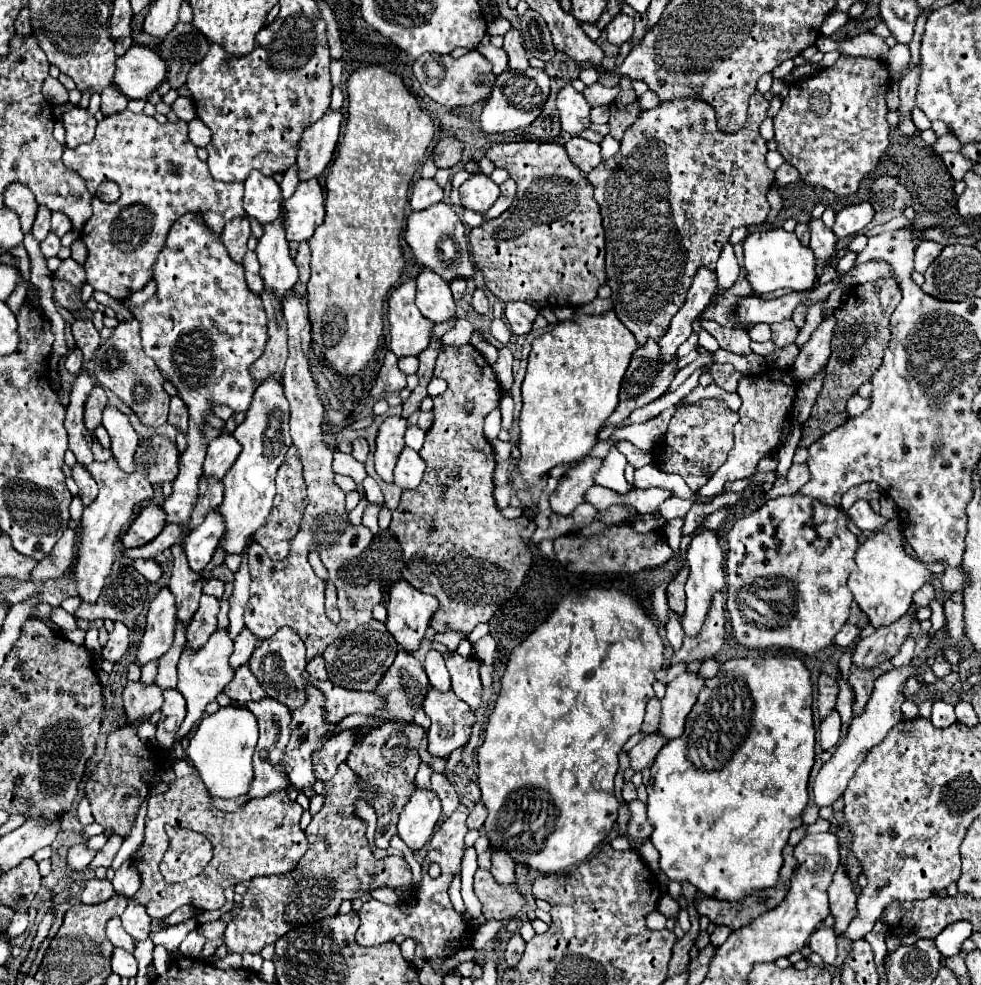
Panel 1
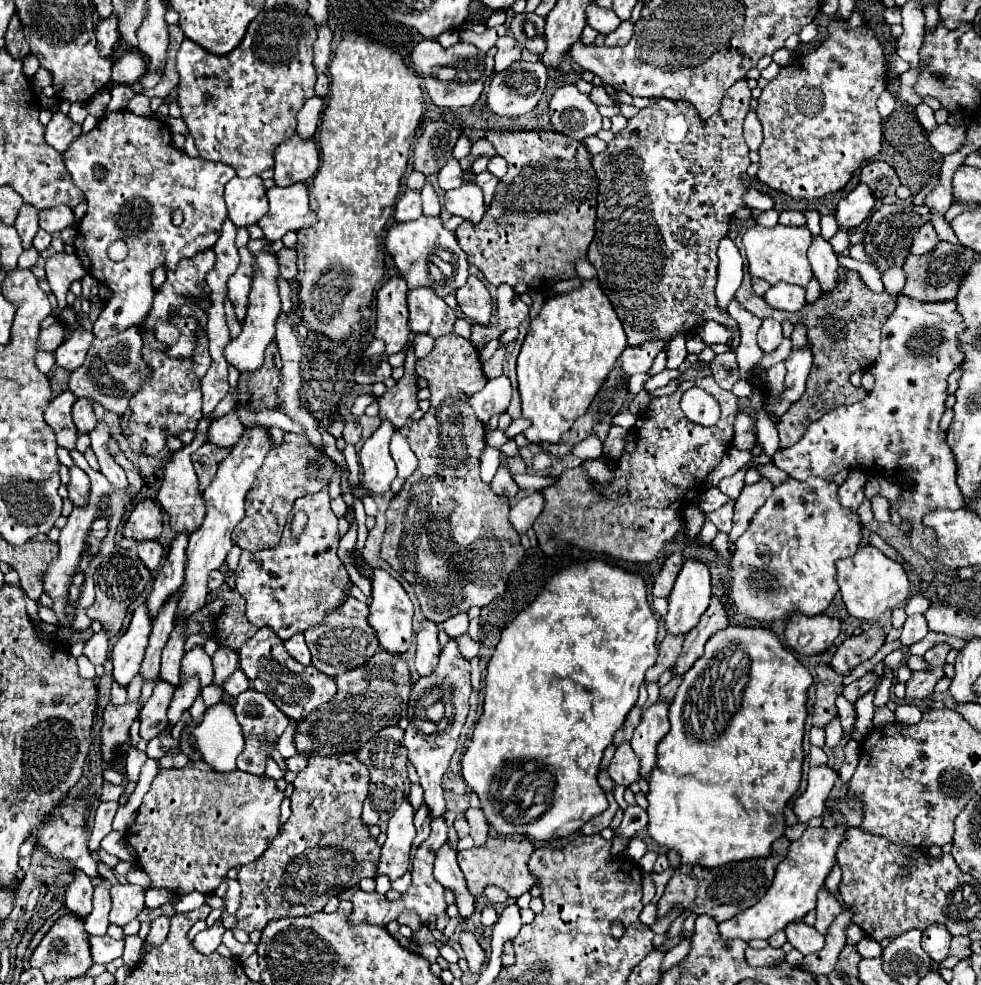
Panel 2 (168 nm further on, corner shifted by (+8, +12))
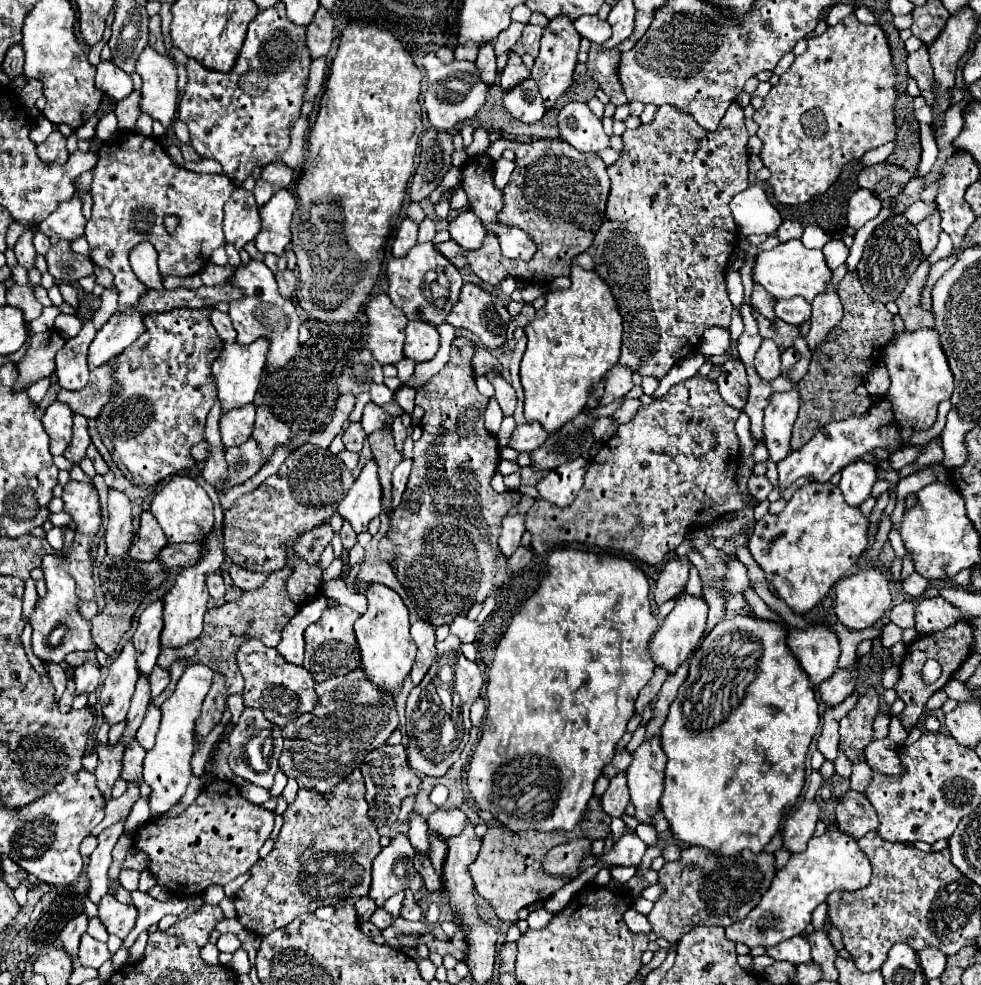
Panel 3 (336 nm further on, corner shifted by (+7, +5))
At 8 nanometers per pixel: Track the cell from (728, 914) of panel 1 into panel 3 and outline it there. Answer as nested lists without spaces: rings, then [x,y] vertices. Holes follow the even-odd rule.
[[[686,848],[678,862],[666,864],[658,872],[662,886],[660,898],[646,916],[652,932],[672,944],[696,926],[730,926],[760,902],[760,896],[770,888],[774,878],[774,854],[740,852],[738,856],[716,856],[708,848]]]

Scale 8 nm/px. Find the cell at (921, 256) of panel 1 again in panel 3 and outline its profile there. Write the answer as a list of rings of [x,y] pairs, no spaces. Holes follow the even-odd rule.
[[[934,210],[920,224],[916,224],[916,230],[918,230],[918,236],[920,236],[920,248],[922,248],[924,256],[932,254],[934,248],[936,248],[936,244],[938,244],[938,234],[942,232],[938,210]]]

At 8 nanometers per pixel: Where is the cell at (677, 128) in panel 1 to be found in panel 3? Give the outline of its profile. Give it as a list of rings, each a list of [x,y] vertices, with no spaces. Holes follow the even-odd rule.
[[[734,102],[728,112],[724,114],[720,126],[716,132],[706,132],[704,128],[700,128],[692,116],[680,112],[678,108],[672,108],[672,106],[660,106],[658,112],[656,112],[656,118],[650,122],[650,124],[642,124],[638,126],[636,130],[626,130],[624,132],[624,150],[620,152],[620,158],[616,164],[612,164],[608,168],[608,176],[612,180],[612,190],[610,190],[610,196],[608,196],[608,206],[606,206],[606,216],[604,220],[612,220],[612,224],[620,224],[620,232],[632,232],[632,236],[636,236],[636,244],[628,244],[628,240],[624,240],[624,236],[616,236],[616,240],[612,240],[612,244],[608,244],[608,248],[596,248],[596,244],[592,242],[590,246],[590,256],[594,258],[594,264],[596,264],[596,272],[602,276],[602,280],[610,286],[616,302],[618,302],[618,308],[620,308],[620,316],[624,320],[624,338],[622,338],[622,354],[620,354],[620,364],[626,366],[626,368],[632,368],[632,372],[640,374],[640,376],[654,376],[658,380],[662,380],[670,368],[686,358],[688,354],[696,352],[698,350],[698,342],[704,334],[706,328],[712,328],[712,326],[722,326],[722,328],[728,328],[730,326],[730,312],[732,312],[732,302],[728,298],[728,292],[726,292],[726,282],[724,282],[724,272],[726,272],[726,266],[728,266],[728,260],[732,258],[734,250],[736,250],[736,234],[738,234],[738,228],[732,220],[732,212],[728,208],[728,202],[732,200],[734,194],[738,194],[740,190],[748,188],[748,132],[746,132],[746,126],[744,126],[744,114],[742,114],[742,108]]]

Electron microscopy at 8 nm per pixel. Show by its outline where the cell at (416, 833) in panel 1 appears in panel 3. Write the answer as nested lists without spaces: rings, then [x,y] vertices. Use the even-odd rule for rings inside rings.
[[[398,834],[390,846],[382,848],[382,852],[372,862],[372,884],[368,896],[376,902],[378,908],[394,896],[410,886],[416,876],[414,870],[414,848],[406,836]]]

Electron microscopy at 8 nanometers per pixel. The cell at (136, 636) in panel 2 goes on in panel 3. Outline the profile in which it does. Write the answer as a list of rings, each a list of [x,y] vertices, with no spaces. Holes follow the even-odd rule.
[[[132,642],[124,646],[120,656],[112,662],[108,676],[102,682],[98,702],[102,704],[104,720],[114,726],[126,718],[130,698],[134,694],[134,686],[138,680],[136,670],[136,652]]]

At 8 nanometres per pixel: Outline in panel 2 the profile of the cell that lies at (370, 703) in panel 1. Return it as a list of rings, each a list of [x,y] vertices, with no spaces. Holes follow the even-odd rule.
[[[261,627],[245,645],[239,649],[239,665],[249,677],[253,689],[265,693],[289,719],[305,719],[309,713],[335,697],[335,679],[319,673],[317,669],[305,669],[285,649],[281,637],[275,637],[273,629]]]

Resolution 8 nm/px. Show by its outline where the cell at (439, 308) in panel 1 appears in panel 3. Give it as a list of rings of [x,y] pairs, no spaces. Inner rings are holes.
[[[408,322],[406,340],[404,340],[404,356],[414,362],[428,362],[434,358],[440,346],[438,330],[426,322]]]

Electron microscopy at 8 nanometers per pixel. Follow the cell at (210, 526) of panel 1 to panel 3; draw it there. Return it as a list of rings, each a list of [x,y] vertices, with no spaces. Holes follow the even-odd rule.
[[[156,600],[142,612],[138,628],[132,636],[140,676],[150,676],[156,664],[160,652],[160,632],[162,632],[162,600]]]

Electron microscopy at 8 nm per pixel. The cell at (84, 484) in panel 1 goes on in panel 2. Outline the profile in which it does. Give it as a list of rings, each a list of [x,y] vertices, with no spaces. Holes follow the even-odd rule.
[[[75,465],[69,469],[69,475],[71,475],[71,481],[67,485],[69,499],[73,501],[73,505],[85,505],[89,499],[89,477]]]

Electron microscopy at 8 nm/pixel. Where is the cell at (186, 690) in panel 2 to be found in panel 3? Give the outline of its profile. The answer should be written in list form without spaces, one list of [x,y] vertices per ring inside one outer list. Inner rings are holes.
[[[192,664],[192,666],[188,666],[184,670],[184,674],[180,676],[174,694],[168,700],[164,700],[162,706],[160,706],[162,720],[160,720],[160,728],[158,728],[158,734],[156,734],[156,744],[144,756],[144,782],[150,786],[150,796],[148,796],[148,800],[150,800],[150,818],[148,818],[148,822],[158,820],[164,812],[168,812],[182,798],[182,794],[184,794],[184,790],[188,786],[192,746],[194,746],[194,738],[192,738],[194,734],[192,734],[192,730],[194,730],[194,722],[196,722],[196,718],[200,714],[200,706],[202,706],[202,702],[204,702],[208,690],[212,686],[212,676],[214,676],[214,672],[208,666],[204,666],[204,664]]]

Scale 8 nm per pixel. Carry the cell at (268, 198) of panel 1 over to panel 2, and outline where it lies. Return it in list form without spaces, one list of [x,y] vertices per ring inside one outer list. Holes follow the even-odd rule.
[[[235,175],[225,185],[225,201],[229,217],[237,227],[247,227],[251,223],[257,223],[269,211],[263,179],[259,175],[247,179]]]

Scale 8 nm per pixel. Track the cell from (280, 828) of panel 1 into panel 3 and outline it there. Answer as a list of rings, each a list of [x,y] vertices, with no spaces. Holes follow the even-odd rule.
[[[214,780],[210,786],[206,786],[194,804],[180,814],[178,818],[162,816],[152,824],[142,826],[136,832],[136,850],[146,852],[150,856],[148,870],[156,876],[156,882],[164,886],[172,896],[196,896],[202,894],[212,884],[226,884],[234,880],[236,876],[248,872],[258,862],[258,850],[264,846],[266,838],[270,836],[274,826],[274,812],[260,808],[258,804],[252,804],[240,796],[240,790],[232,782]]]

